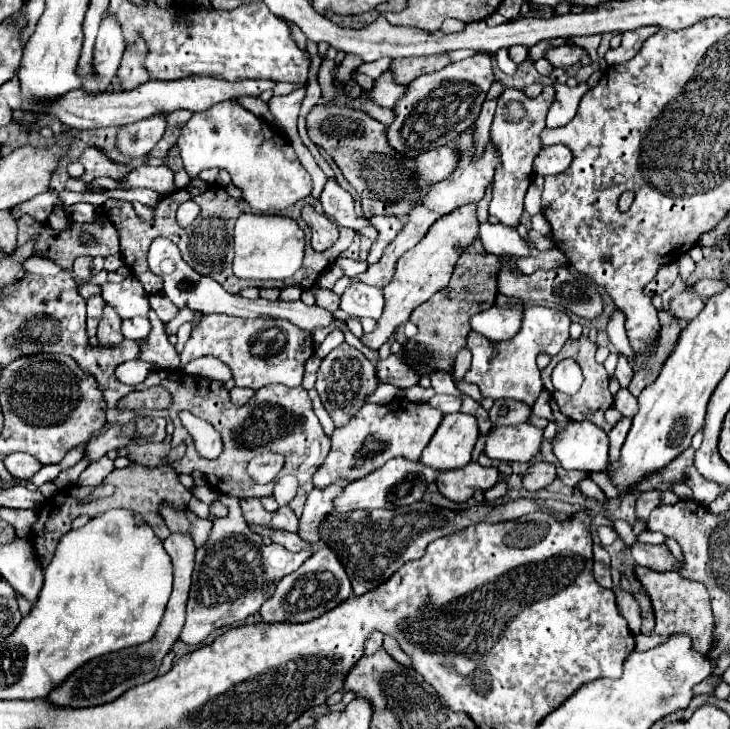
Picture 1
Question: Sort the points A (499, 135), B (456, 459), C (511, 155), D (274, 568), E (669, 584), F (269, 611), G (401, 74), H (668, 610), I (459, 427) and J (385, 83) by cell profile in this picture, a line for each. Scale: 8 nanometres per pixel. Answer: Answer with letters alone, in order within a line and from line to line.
A C
B I
D
E H
F
G
J

